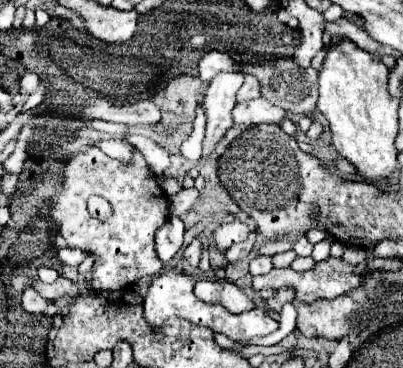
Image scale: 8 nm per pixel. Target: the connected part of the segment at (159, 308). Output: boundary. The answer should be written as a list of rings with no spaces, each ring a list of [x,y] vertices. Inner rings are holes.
[[[175,268],[167,270],[165,274],[155,276],[149,290],[147,290],[145,302],[143,302],[145,320],[153,328],[159,328],[169,316],[181,316],[181,318],[185,318],[185,320],[189,320],[189,322],[193,322],[197,326],[207,326],[213,332],[221,332],[231,340],[251,340],[255,336],[267,336],[267,334],[271,334],[271,332],[275,332],[279,328],[277,320],[273,320],[269,316],[269,312],[265,312],[263,308],[253,308],[249,312],[241,312],[241,314],[235,316],[227,308],[223,308],[221,304],[201,302],[193,294],[193,288],[195,288],[195,280],[191,276],[187,276],[187,274],[179,274]]]

